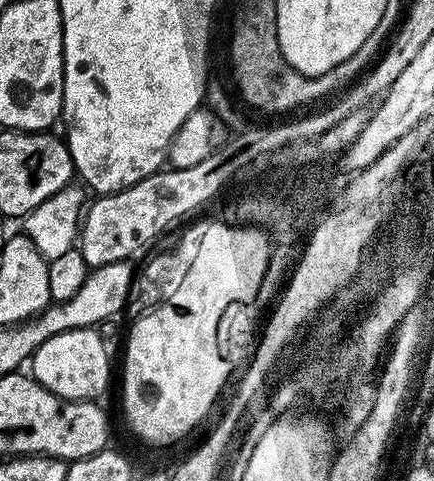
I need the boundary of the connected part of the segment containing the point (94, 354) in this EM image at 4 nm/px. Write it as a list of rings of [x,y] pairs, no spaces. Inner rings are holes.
[[[94,328],[65,330],[44,340],[44,344],[40,344],[40,348],[32,355],[33,378],[57,398],[97,399],[97,394],[104,393],[110,382],[110,354],[98,332]]]

